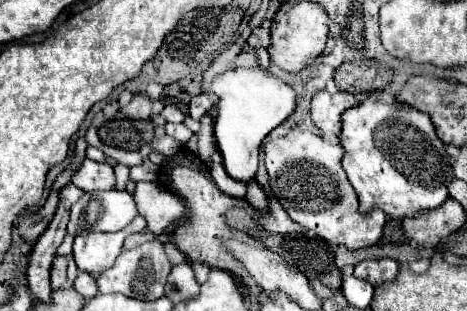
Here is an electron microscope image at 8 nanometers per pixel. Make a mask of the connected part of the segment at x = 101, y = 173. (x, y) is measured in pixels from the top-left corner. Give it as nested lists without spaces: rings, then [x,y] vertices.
[[[85,158],[81,168],[73,174],[71,182],[77,188],[81,188],[83,192],[111,190],[115,186],[115,174],[107,162],[93,162],[93,160]]]

